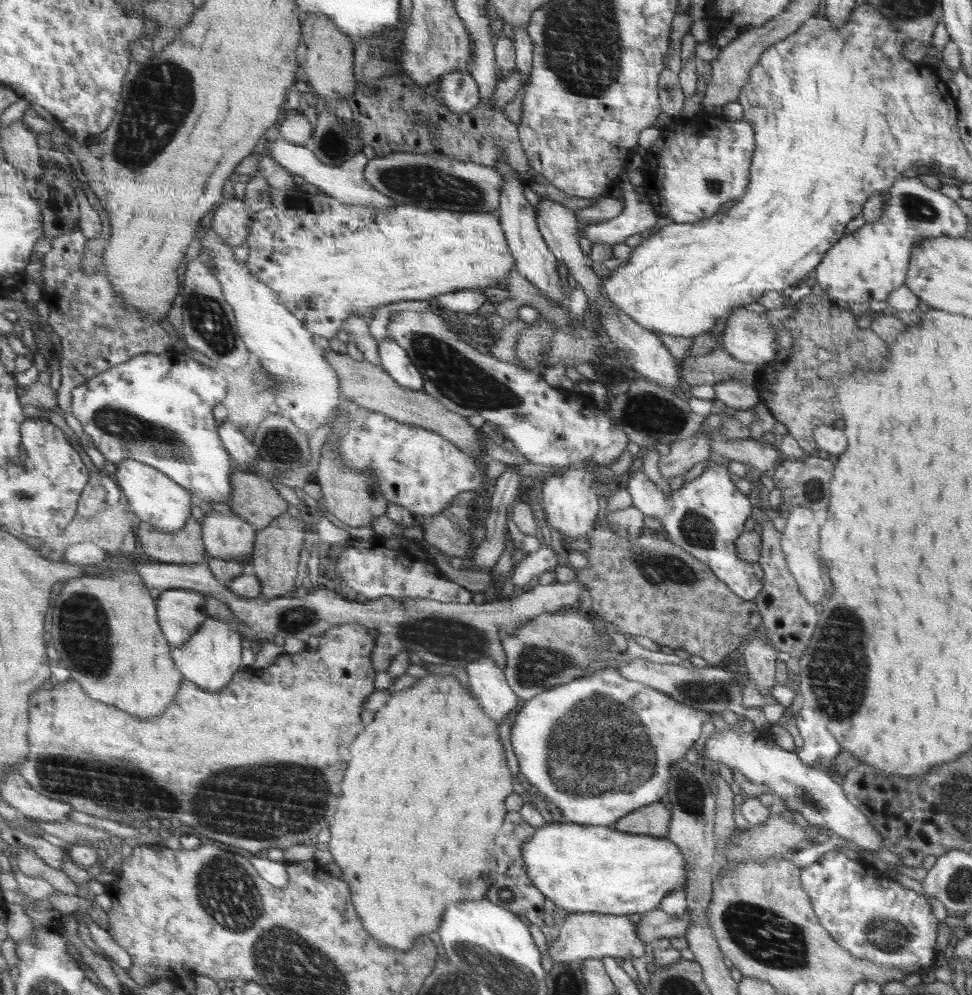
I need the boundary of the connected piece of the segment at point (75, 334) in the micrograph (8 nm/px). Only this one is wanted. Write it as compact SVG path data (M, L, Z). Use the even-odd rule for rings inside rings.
M78 225L71 233L58 236L52 242L53 249L44 259L43 275L46 279L45 298L52 310L51 325L62 337L64 358L62 385L58 394L58 406L72 410L73 392L81 384L124 364L140 354L162 354L168 351L170 338L158 323L142 318L129 305L125 296L117 290L105 268L100 266L96 274L86 274L85 250L89 239Z

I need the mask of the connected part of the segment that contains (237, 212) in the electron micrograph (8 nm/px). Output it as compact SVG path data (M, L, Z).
M234 195L231 202L222 203L214 213L211 228L232 250L241 246L249 236L249 226L255 213L245 201Z

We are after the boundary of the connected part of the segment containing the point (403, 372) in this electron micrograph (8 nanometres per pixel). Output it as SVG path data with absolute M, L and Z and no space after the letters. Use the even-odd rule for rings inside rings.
M396 341L379 342L378 358L381 367L400 385L407 389L423 390L423 378L417 366Z

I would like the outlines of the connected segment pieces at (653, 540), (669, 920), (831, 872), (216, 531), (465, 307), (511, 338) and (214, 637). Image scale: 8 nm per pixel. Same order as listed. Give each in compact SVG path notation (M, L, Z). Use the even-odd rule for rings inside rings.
M598 520L598 528L590 532L590 538L586 538L586 540L590 543L590 548L582 553L588 559L588 564L585 568L577 569L577 581L580 582L580 585L586 587L587 595L592 597L593 603L590 613L599 619L604 619L605 622L614 624L617 628L620 628L620 632L630 632L630 634L635 636L648 636L648 638L651 638L660 646L670 647L670 649L673 650L681 649L690 653L691 656L702 657L702 659L706 660L708 666L720 666L722 665L724 656L730 654L730 652L734 652L734 650L742 644L744 636L750 634L750 632L760 624L760 614L758 614L757 604L754 604L754 601L740 598L734 594L733 591L730 591L728 584L722 582L722 580L716 578L716 576L710 572L711 568L705 562L697 560L692 554L689 554L688 551L684 551L681 547L678 547L676 543L668 542L668 540L662 536L662 532L648 530L648 528L646 528L646 532L644 532L642 536L638 536L638 538L620 538L614 531L610 530L608 522Z
M662 909L644 913L635 926L635 933L645 944L653 944L659 938L684 936L692 925L692 914L689 909L682 916L666 914Z
M837 849L801 869L800 879L813 899L821 925L850 954L875 965L898 967L909 974L922 974L930 968L936 956L938 920L925 897L876 872L876 868L864 868L860 860L850 860Z
M212 511L202 520L206 550L210 557L224 561L253 561L257 530L240 515Z
M482 288L462 289L453 293L438 294L437 297L432 297L430 302L433 302L435 308L443 309L447 312L471 314L475 313L482 304L488 302Z
M518 320L509 322L499 332L499 338L496 342L485 343L485 351L502 362L513 363L516 366L522 367L523 364L516 352L516 345L521 332L531 325L528 322L520 322Z
M213 616L205 617L205 621L185 642L184 646L174 648L173 658L177 669L185 674L186 680L202 687L203 691L217 691L224 689L240 668L240 654L242 654L242 638L236 627L230 627L227 622L216 620Z

